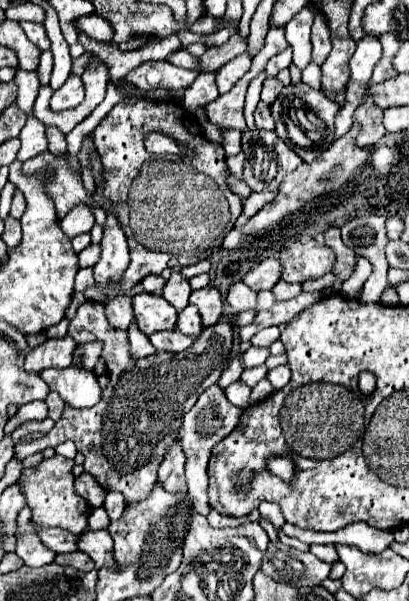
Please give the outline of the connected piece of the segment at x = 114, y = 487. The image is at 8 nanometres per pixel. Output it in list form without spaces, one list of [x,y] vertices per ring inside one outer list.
[[[86,301],[84,305],[78,307],[76,317],[68,325],[68,333],[76,343],[90,343],[90,341],[100,341],[102,347],[102,359],[106,361],[108,369],[108,387],[102,391],[102,401],[90,409],[74,409],[74,407],[64,407],[62,417],[54,423],[52,431],[38,441],[32,443],[18,443],[16,445],[16,457],[24,459],[32,453],[38,453],[46,447],[56,447],[64,443],[64,439],[72,439],[76,443],[76,449],[86,457],[84,459],[84,471],[96,477],[96,481],[106,489],[106,491],[120,491],[128,503],[132,501],[142,501],[150,495],[154,483],[158,481],[158,467],[162,463],[162,457],[166,449],[172,445],[172,441],[178,437],[178,429],[182,425],[182,417],[190,407],[196,403],[198,395],[214,385],[220,379],[220,373],[228,365],[228,355],[232,347],[232,325],[228,321],[220,321],[214,327],[206,327],[200,335],[208,337],[198,337],[186,351],[182,353],[154,353],[144,359],[132,359],[130,355],[130,343],[126,331],[116,331],[104,315],[104,307],[96,301]]]

